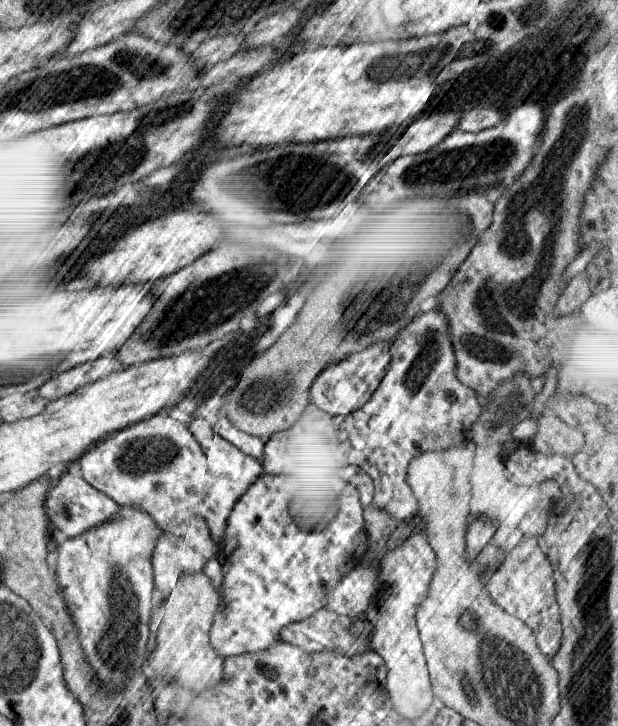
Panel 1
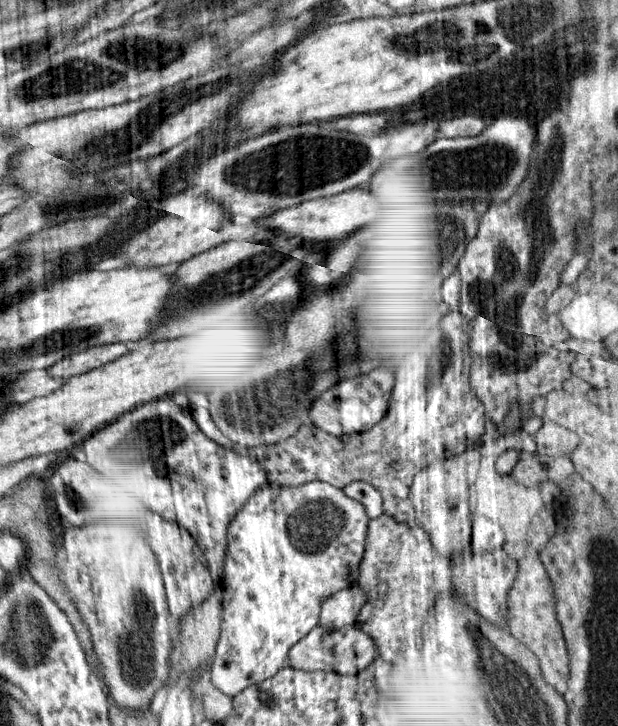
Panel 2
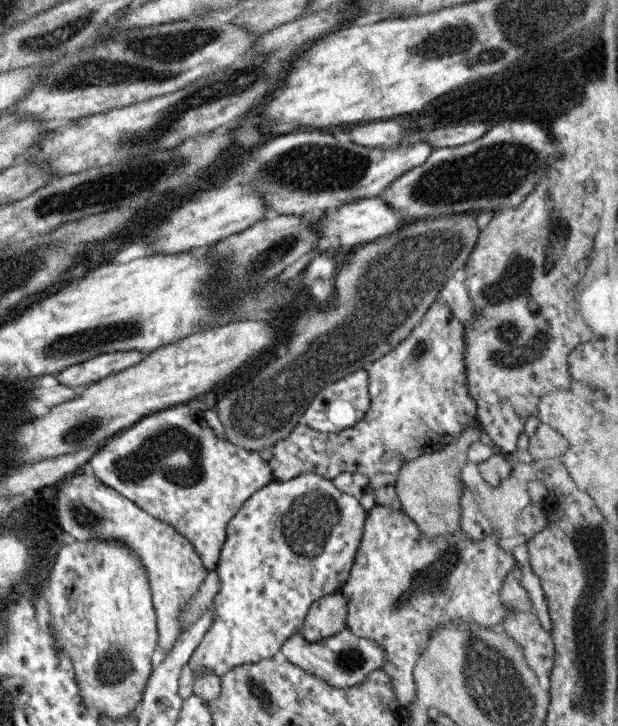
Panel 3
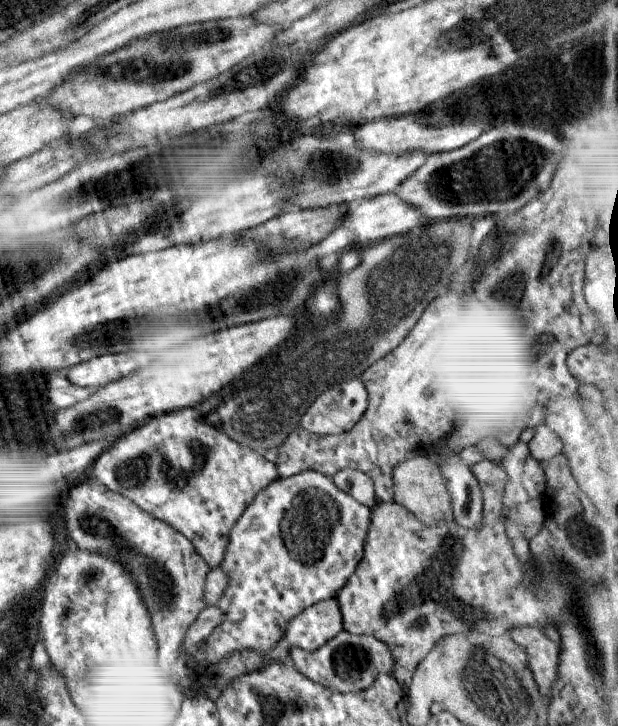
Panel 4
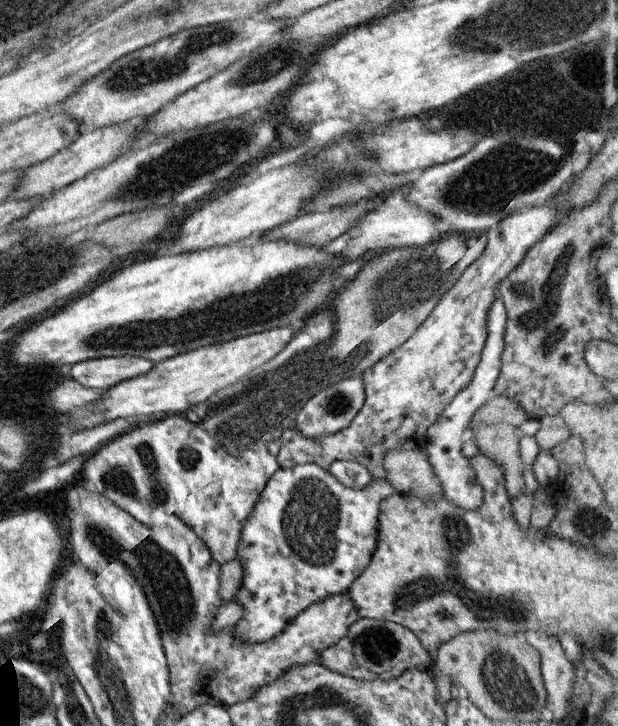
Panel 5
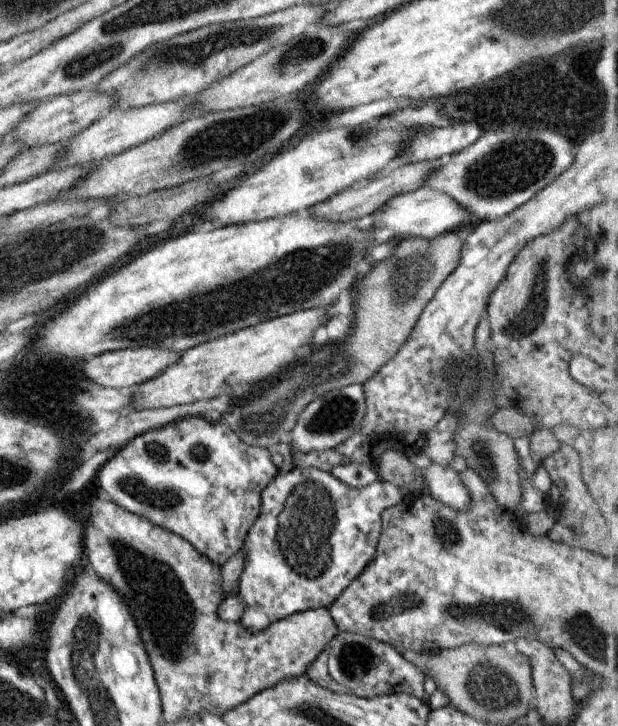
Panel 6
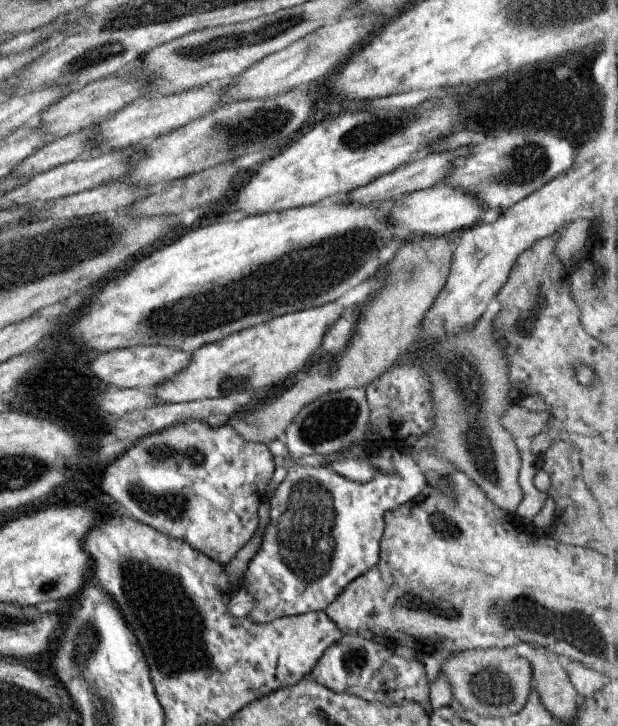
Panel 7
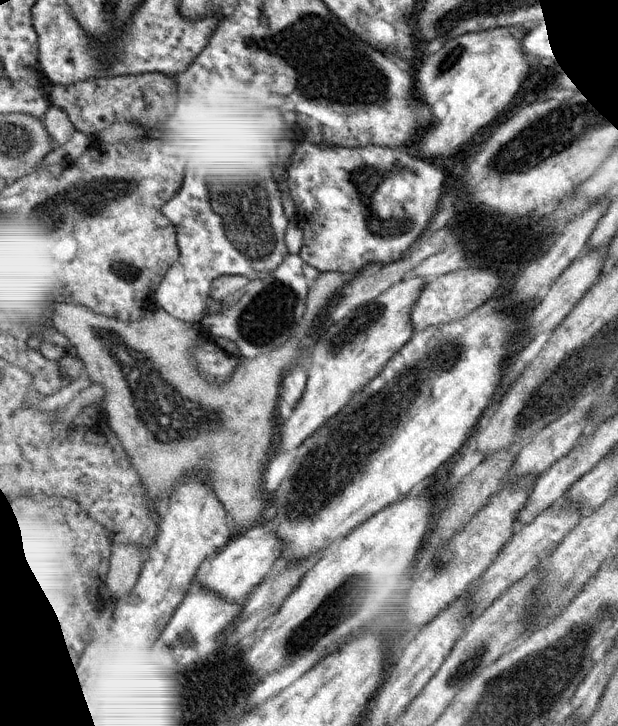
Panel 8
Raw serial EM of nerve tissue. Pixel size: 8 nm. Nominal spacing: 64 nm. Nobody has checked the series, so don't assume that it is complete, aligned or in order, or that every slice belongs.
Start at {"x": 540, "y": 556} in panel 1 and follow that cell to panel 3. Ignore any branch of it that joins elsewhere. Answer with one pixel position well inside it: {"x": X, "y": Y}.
{"x": 522, "y": 625}

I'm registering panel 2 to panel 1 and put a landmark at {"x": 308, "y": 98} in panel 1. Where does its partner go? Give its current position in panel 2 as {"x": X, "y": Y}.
{"x": 310, "y": 81}

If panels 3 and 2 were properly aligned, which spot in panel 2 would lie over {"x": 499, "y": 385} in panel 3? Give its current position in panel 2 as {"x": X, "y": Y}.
{"x": 508, "y": 385}

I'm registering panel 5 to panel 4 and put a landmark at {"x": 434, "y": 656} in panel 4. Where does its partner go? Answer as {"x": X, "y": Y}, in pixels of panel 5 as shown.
{"x": 454, "y": 645}

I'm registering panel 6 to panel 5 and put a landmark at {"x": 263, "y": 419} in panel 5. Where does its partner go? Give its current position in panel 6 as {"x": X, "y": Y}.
{"x": 282, "y": 407}

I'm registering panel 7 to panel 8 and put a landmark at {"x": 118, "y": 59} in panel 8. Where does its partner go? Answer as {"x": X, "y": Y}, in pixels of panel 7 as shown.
{"x": 360, "y": 718}

